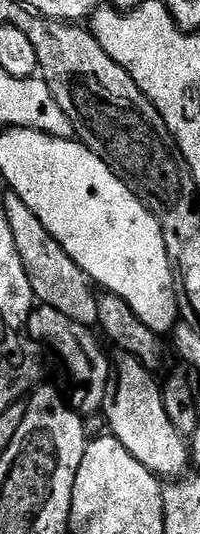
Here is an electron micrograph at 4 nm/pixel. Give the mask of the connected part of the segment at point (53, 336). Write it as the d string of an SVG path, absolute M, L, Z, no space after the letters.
M37 304L28 320L28 334L41 346L53 349L60 356L62 364L68 368L72 381L80 390L76 393L75 408L83 418L99 414L104 408L104 400L108 394L109 384L114 376L114 365L110 353L100 346L101 338L92 334L93 330L87 325L74 323L74 319L66 319L62 311L54 311L54 307Z

